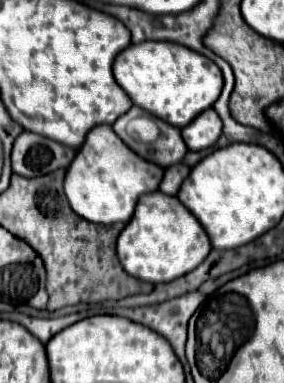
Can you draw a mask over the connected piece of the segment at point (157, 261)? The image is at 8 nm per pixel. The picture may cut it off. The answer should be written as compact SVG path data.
M160 191L140 197L134 217L120 233L116 247L124 271L148 283L168 283L190 273L204 261L210 249L208 235L198 219L190 215L190 211L176 197Z

